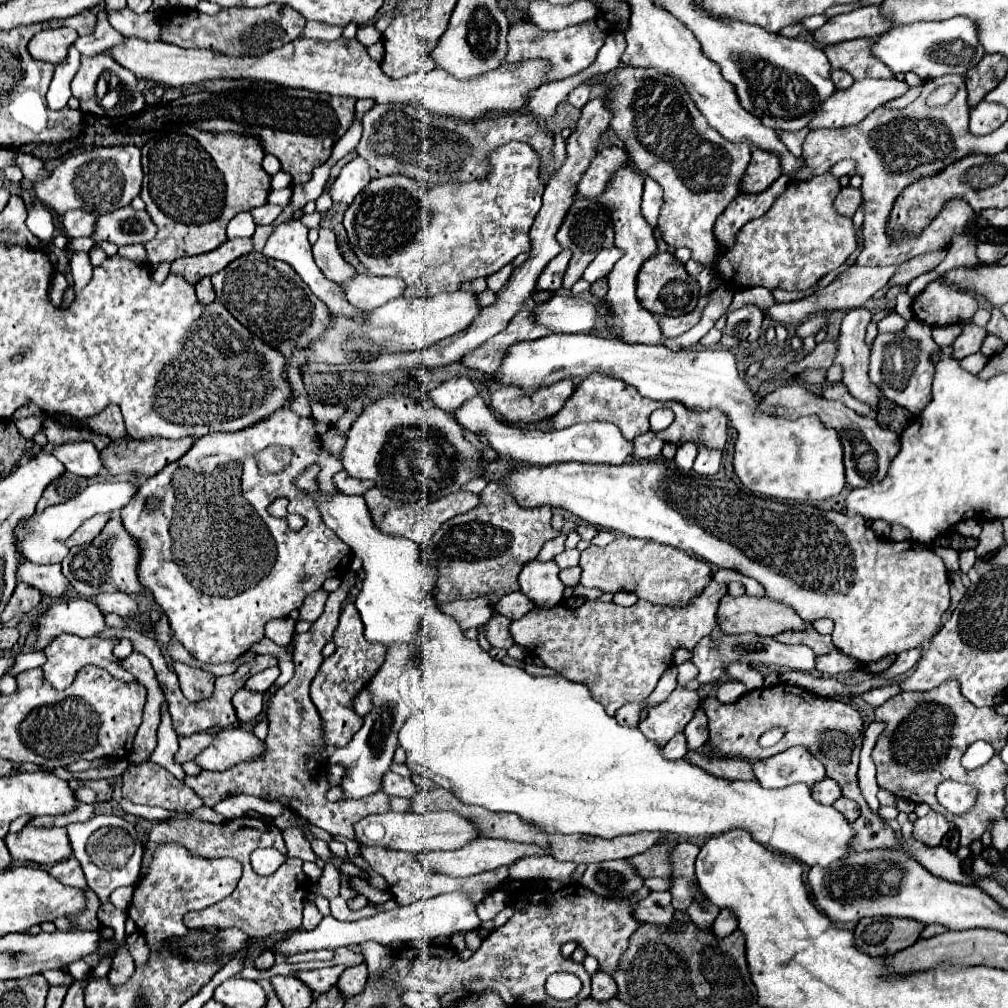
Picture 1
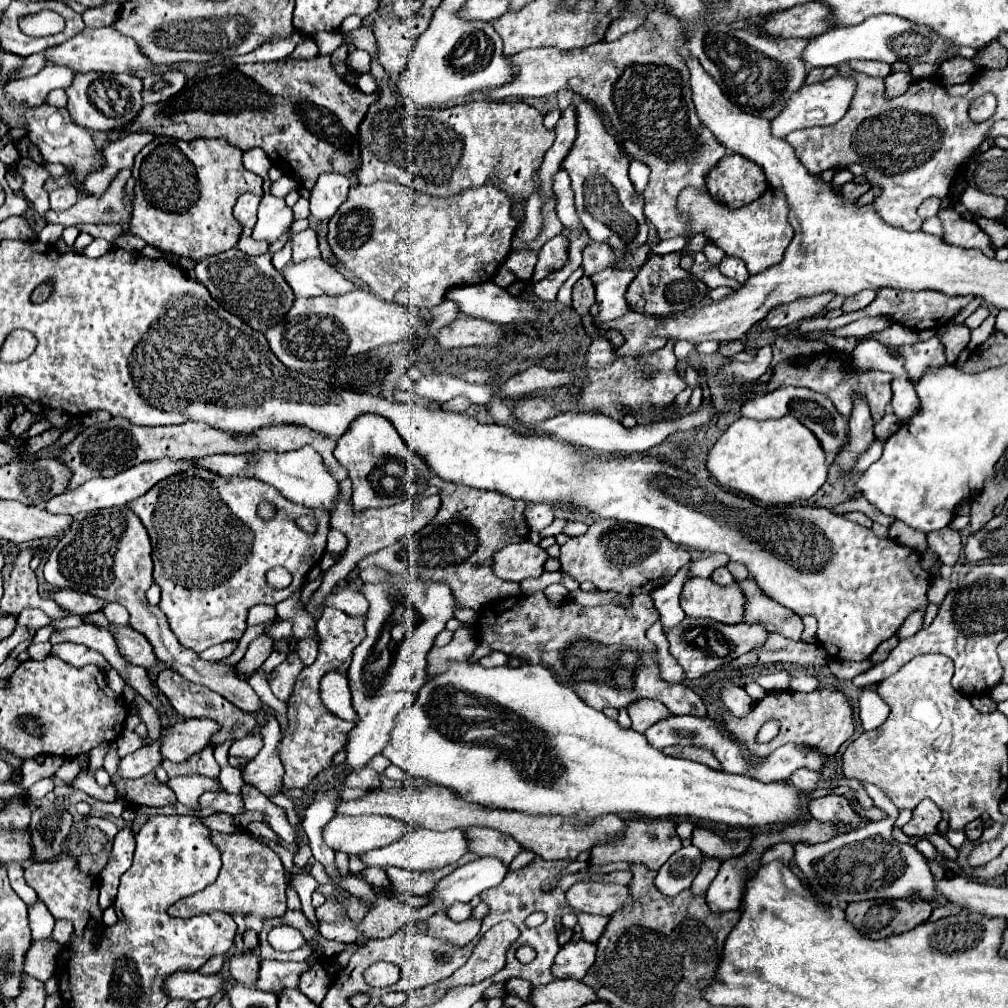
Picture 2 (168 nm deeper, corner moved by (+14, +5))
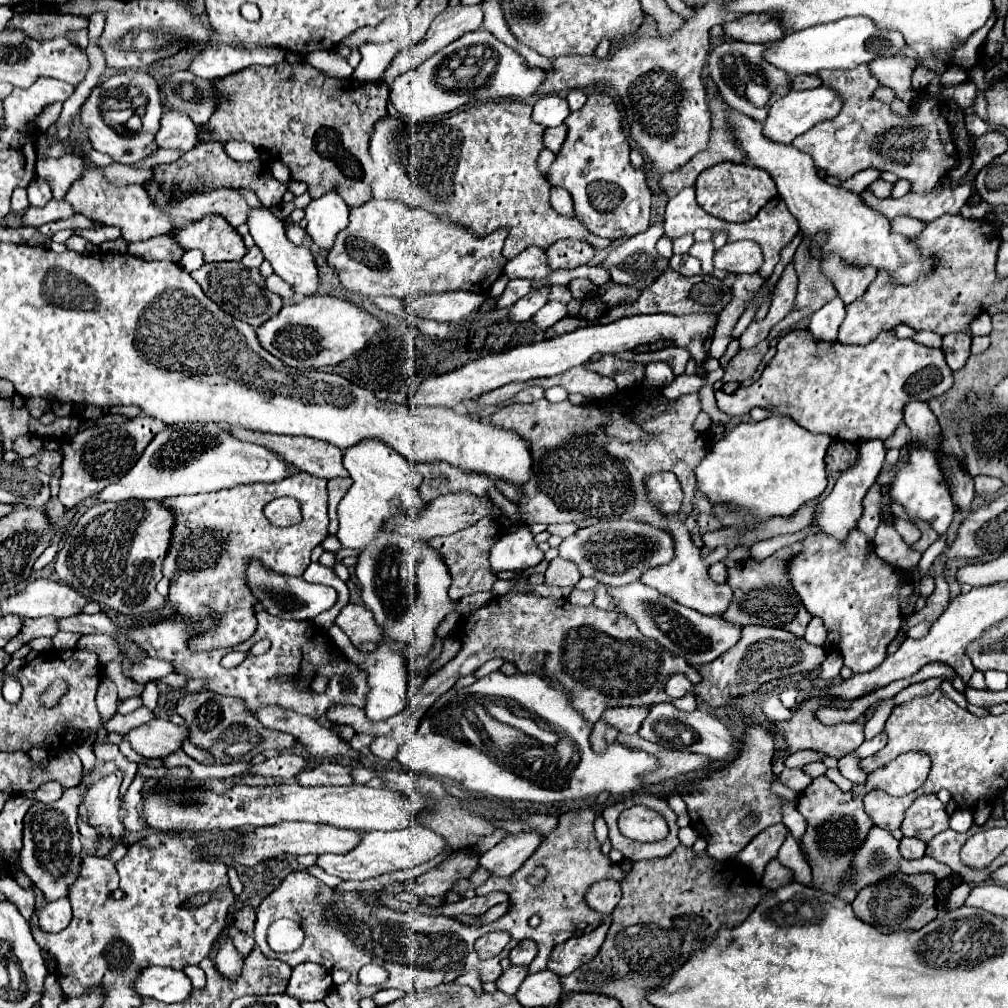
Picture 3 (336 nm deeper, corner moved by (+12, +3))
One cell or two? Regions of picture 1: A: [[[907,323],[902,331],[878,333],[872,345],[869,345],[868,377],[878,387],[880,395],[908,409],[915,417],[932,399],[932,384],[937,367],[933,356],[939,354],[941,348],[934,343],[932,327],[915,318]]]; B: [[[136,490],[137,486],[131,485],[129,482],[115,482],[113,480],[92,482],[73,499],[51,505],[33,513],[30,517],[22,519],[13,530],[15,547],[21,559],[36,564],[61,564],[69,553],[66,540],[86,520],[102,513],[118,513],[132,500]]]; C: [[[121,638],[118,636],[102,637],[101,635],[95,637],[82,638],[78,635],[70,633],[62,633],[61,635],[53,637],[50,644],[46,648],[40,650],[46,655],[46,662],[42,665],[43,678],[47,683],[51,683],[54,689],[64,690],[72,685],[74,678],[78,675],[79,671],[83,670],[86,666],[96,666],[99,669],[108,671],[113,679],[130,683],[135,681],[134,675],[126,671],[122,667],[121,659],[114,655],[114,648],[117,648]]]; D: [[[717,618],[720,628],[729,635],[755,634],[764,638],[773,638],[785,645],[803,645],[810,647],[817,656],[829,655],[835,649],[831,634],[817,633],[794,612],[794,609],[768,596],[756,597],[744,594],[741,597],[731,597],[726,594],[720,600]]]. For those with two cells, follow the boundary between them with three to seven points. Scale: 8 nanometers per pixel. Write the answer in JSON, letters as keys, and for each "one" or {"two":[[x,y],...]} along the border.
{"A":"one","B":"one","C":"one","D":{"two":[[809,626],[805,630],[783,630],[773,638]]}}

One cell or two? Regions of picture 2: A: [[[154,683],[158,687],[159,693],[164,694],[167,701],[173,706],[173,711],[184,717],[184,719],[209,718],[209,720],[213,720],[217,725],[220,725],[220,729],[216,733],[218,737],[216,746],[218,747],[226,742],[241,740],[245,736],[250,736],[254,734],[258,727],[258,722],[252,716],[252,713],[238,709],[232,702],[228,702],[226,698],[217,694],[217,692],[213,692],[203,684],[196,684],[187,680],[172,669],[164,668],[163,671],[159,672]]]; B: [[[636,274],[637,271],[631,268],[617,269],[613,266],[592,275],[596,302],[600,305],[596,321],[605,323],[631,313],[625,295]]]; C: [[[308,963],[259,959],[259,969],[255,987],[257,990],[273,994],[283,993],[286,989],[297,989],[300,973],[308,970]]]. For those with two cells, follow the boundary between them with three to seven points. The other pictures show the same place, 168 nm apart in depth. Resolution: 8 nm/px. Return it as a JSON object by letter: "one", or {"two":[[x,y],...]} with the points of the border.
{"A":"one","B":"one","C":"one"}

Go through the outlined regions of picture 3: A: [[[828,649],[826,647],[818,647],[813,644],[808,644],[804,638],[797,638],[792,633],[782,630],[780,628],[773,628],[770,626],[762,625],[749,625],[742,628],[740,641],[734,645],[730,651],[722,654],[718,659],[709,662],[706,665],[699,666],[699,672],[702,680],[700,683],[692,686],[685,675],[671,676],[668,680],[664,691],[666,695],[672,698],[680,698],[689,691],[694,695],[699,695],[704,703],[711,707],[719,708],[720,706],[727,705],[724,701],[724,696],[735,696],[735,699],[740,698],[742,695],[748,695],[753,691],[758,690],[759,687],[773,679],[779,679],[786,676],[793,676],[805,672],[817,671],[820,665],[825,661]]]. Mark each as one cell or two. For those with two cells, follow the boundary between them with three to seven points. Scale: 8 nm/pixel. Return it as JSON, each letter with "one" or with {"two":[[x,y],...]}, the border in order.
{"A":"one"}

